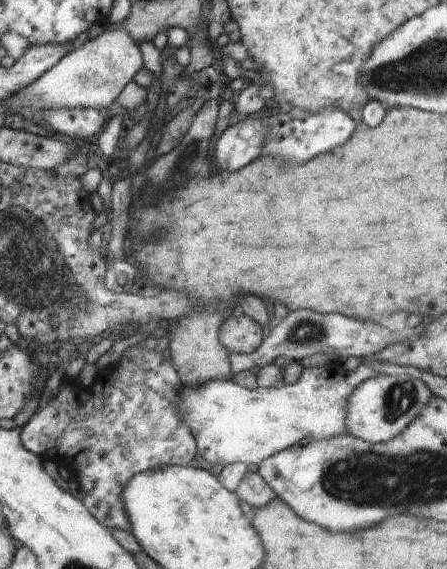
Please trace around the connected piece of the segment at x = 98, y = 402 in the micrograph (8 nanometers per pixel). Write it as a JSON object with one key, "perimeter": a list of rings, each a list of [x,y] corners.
{"perimeter":[[[142,348],[133,351],[131,359],[123,361],[121,357],[120,360],[101,373],[93,385],[93,393],[85,393],[85,403],[83,389],[77,385],[61,387],[56,397],[21,427],[20,435],[30,452],[47,459],[51,465],[70,469],[72,483],[76,492],[82,494],[85,507],[109,531],[113,528],[130,529],[128,514],[124,510],[123,491],[135,475],[166,465],[187,466],[198,448],[195,447],[196,438],[176,410],[176,401],[184,385],[171,361],[164,361],[161,353]]]}

